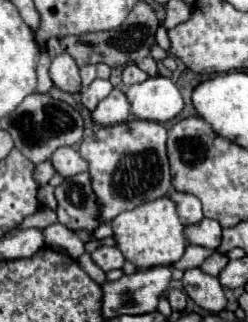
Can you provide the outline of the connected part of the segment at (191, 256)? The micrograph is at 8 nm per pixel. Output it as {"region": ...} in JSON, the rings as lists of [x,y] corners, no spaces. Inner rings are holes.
{"region":[[[188,244],[188,246],[186,246],[184,256],[182,256],[176,264],[172,264],[172,266],[174,266],[174,268],[180,268],[180,270],[198,268],[198,266],[204,262],[204,258],[206,258],[206,256],[210,256],[210,254],[212,254],[212,250],[206,250],[206,248],[202,248],[202,246]]]}

